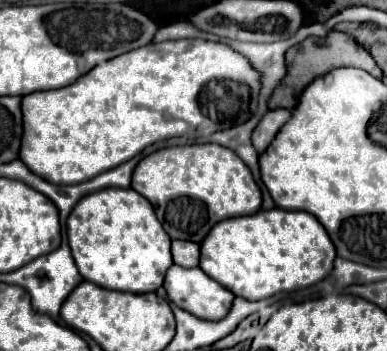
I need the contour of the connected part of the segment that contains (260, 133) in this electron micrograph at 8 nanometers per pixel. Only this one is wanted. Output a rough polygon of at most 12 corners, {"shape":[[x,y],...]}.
{"shape":[[287,109],[269,111],[253,131],[253,145],[263,153],[291,119]]}

